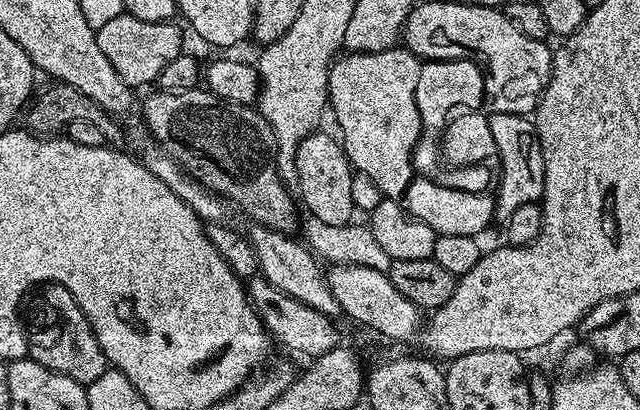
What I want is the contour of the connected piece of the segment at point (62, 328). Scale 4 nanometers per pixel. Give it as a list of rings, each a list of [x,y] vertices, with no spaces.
[[[60,283],[36,286],[26,296],[25,315],[26,311],[26,354],[45,365],[45,369],[53,369],[65,377],[73,377],[73,381],[84,385],[97,381],[101,373],[109,370],[109,361],[101,345],[97,345],[97,337],[69,289],[65,289]]]

